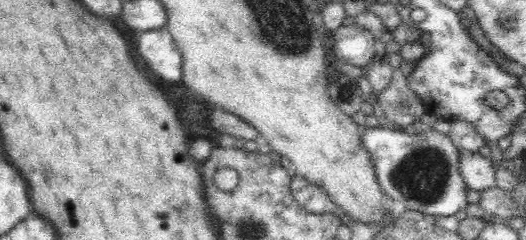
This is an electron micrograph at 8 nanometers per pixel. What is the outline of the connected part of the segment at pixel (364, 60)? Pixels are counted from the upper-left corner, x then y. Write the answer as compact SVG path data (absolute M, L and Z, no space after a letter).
M356 24L339 26L330 33L337 43L333 47L336 59L344 58L350 64L366 67L375 57L374 35Z

